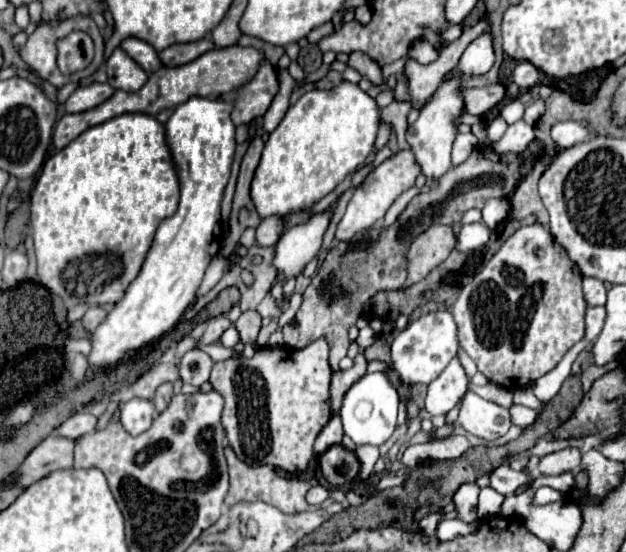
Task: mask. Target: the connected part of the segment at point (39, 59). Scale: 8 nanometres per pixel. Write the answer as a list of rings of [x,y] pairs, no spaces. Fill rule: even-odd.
[[[74,16],[74,18],[66,18],[66,20],[62,20],[58,26],[50,26],[50,24],[42,24],[42,26],[38,26],[38,28],[28,36],[26,44],[18,50],[18,54],[20,54],[20,58],[28,64],[28,68],[34,70],[40,78],[48,80],[48,82],[54,84],[56,88],[62,88],[66,82],[78,82],[80,78],[86,78],[86,76],[90,76],[90,74],[94,74],[94,72],[102,66],[102,62],[104,62],[104,40],[102,40],[102,34],[100,34],[100,30],[98,30],[98,26],[94,24],[92,18],[88,18],[88,16]],[[72,30],[84,30],[84,32],[88,32],[88,34],[92,36],[92,40],[94,40],[96,54],[94,54],[92,64],[90,64],[86,70],[76,72],[76,74],[70,74],[70,76],[64,76],[64,74],[58,70],[58,66],[56,66],[56,40],[64,38],[64,36],[70,34]]]

